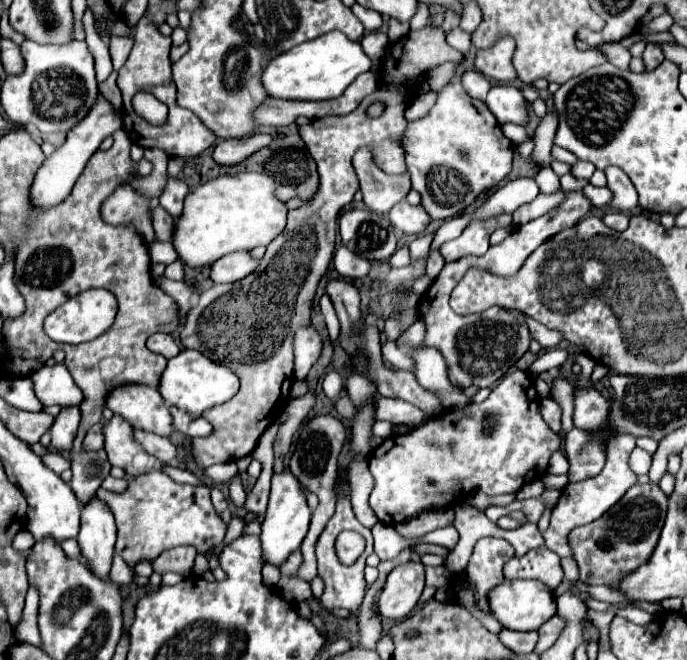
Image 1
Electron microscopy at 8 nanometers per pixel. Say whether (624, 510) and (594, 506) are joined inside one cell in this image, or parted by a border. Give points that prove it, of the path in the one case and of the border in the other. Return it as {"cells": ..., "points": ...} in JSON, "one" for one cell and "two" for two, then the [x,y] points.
{"cells":"two","points":[[568,536],[574,528],[590,524],[590,522],[594,522],[594,520],[603,516],[616,502],[622,499],[622,496],[632,486],[638,483]]}

